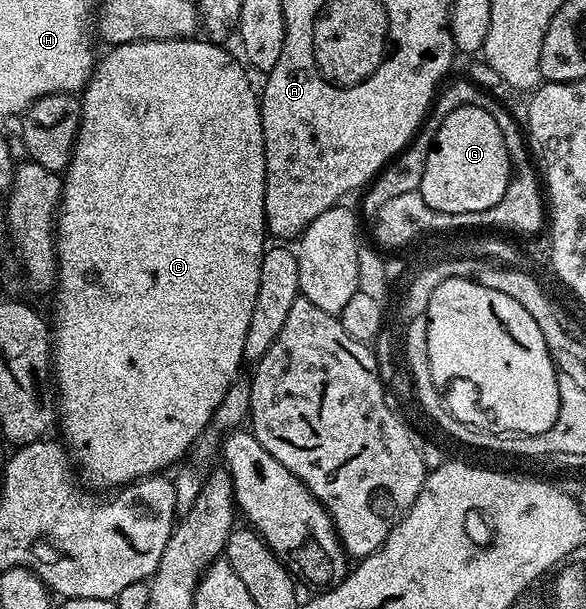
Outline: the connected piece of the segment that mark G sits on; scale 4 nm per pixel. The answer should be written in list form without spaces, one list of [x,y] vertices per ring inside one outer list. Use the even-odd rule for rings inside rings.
[[[465,104],[448,114],[444,122],[432,133],[432,143],[428,162],[424,166],[424,178],[420,189],[424,202],[432,206],[432,210],[440,210],[444,214],[472,214],[480,210],[488,210],[504,198],[510,189],[512,165],[510,151],[506,148],[504,134],[500,134],[500,126],[496,126],[496,118],[488,114],[480,106]]]

